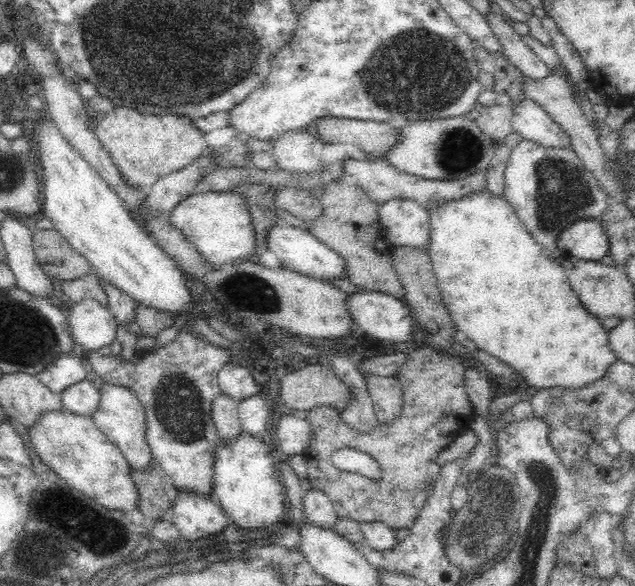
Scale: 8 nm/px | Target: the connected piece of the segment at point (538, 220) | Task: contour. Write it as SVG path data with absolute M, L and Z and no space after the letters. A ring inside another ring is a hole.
M526 139L520 140L510 150L508 164L504 170L503 197L514 207L520 223L534 241L546 248L552 257L560 262L565 258L557 246L557 237L562 230L580 218L599 219L609 205L608 196L598 186L598 181L592 177L590 171L586 170L572 147L543 147L538 142Z

